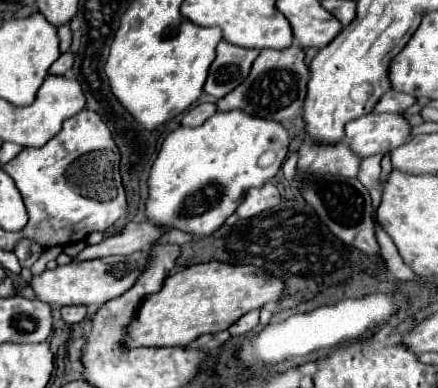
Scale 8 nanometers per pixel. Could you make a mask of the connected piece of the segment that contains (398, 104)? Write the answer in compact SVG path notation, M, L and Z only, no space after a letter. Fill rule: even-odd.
M390 90L382 96L382 100L376 104L376 112L406 112L412 104L416 104L416 98L404 92Z

